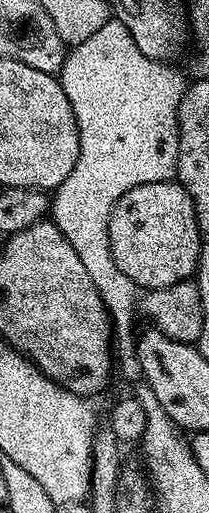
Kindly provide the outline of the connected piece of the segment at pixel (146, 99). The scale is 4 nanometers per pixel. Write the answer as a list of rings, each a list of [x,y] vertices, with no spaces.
[[[117,20],[106,22],[104,28],[99,28],[98,31],[92,32],[92,36],[88,36],[88,40],[77,43],[67,53],[62,65],[60,81],[64,90],[64,96],[68,96],[68,104],[72,104],[72,112],[76,116],[76,128],[78,129],[78,139],[80,140],[80,156],[76,160],[76,168],[72,168],[72,172],[68,172],[68,180],[61,182],[58,185],[58,189],[53,191],[52,220],[60,228],[60,232],[64,232],[64,240],[68,240],[68,244],[72,244],[76,256],[80,256],[80,264],[84,264],[84,269],[88,271],[88,276],[92,276],[92,284],[96,284],[96,292],[100,292],[100,300],[110,317],[110,325],[114,337],[112,346],[116,351],[117,373],[119,370],[128,381],[141,383],[143,381],[142,369],[140,368],[140,360],[136,349],[136,329],[134,330],[134,314],[136,318],[136,311],[140,306],[140,287],[129,276],[124,276],[124,272],[120,272],[120,268],[116,268],[116,260],[112,260],[112,248],[108,240],[108,220],[116,200],[120,200],[120,196],[124,196],[124,192],[128,192],[140,184],[169,182],[175,177],[178,165],[178,109],[188,82],[187,79],[182,79],[180,71],[173,70],[170,64],[167,64],[165,61],[144,56],[144,52],[140,52],[140,48],[136,48],[136,44],[130,38],[126,25]]]

